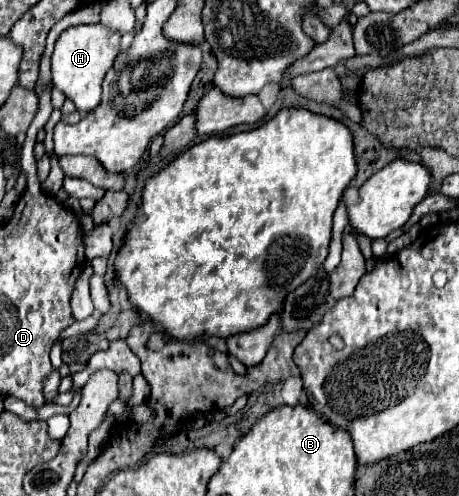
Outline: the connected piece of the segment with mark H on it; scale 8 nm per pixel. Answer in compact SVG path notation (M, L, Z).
M83 24L65 30L55 42L55 52L51 56L51 76L53 88L61 90L69 98L77 112L91 112L101 100L101 84L109 72L115 56L119 54L119 34L107 30L101 24Z

